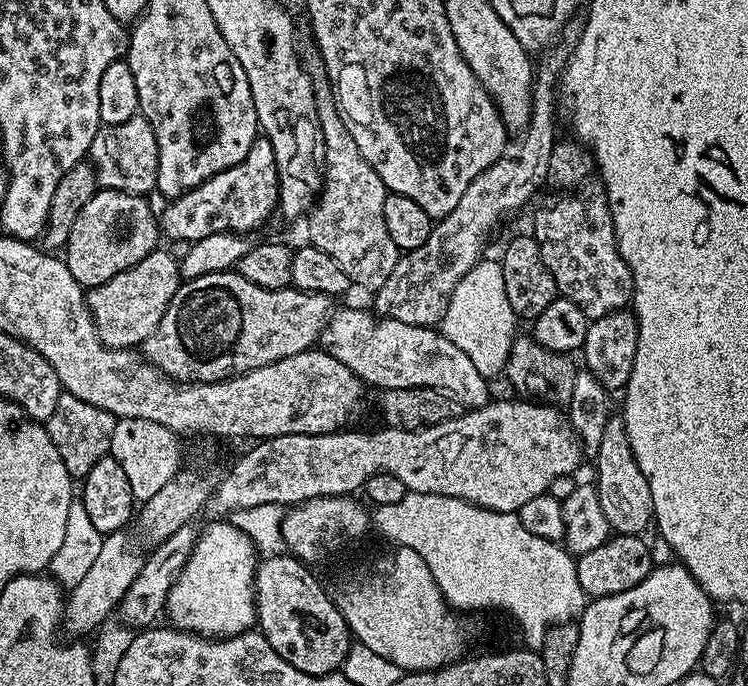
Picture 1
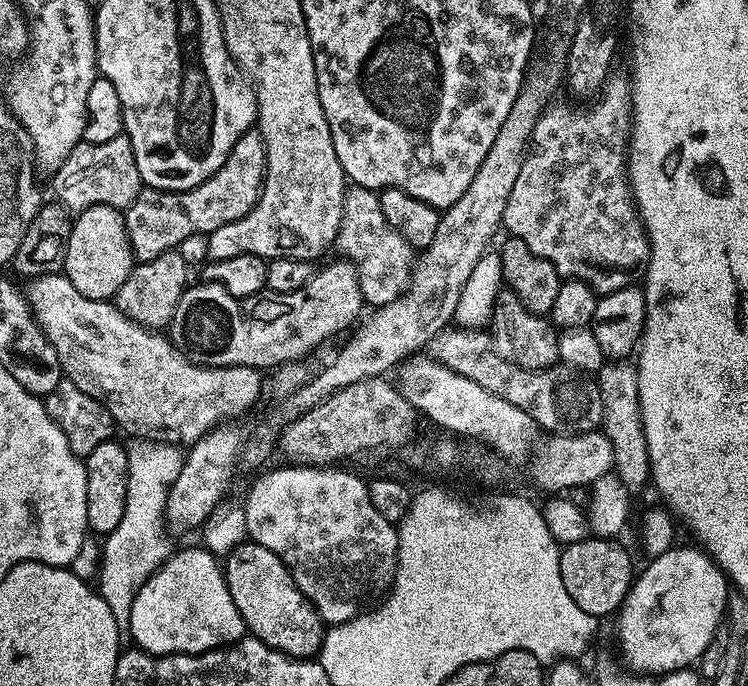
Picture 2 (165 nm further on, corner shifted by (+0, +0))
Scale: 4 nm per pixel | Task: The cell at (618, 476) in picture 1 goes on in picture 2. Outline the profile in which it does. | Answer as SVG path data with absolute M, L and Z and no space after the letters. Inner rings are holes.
M607 361L596 373L599 392L602 394L602 431L611 440L614 450L613 469L628 488L638 490L649 481L649 450L646 446L645 430L642 426L641 400L638 398L638 376L629 361Z

